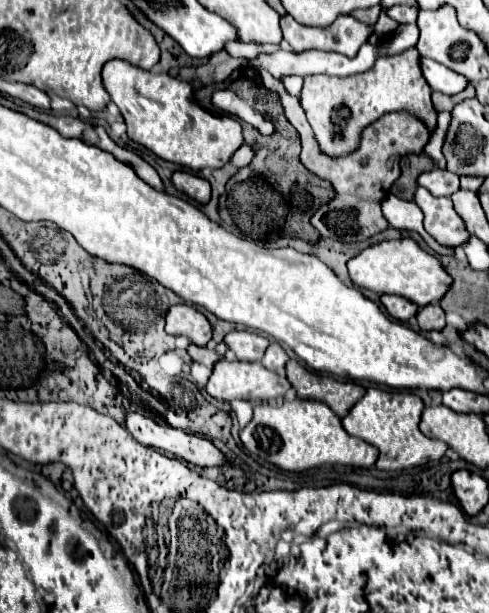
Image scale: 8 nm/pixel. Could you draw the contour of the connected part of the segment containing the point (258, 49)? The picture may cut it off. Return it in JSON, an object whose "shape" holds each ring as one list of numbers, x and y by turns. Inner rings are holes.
{"shape":[[230,41,226,43,225,51,233,57,244,58,247,60,255,58,261,53,271,54,280,49,279,45,273,44,250,44,241,43,237,41]]}

